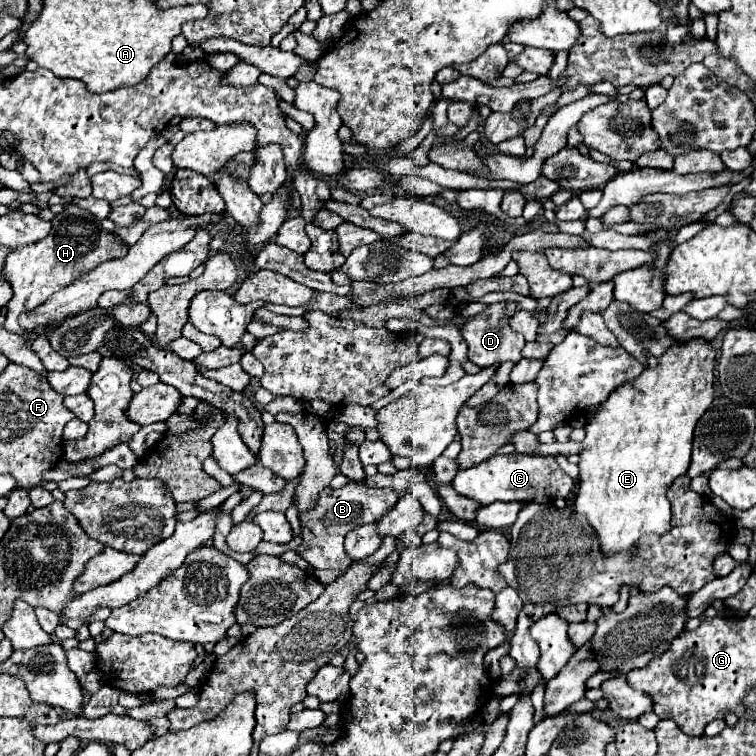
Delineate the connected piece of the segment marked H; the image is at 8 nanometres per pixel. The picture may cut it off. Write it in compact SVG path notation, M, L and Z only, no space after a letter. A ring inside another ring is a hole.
M67 205L65 211L59 213L57 219L53 219L51 223L53 223L53 229L45 239L37 241L35 245L29 245L29 247L19 247L19 249L11 251L5 259L3 275L11 283L13 297L7 303L7 315L5 315L3 329L7 329L9 333L19 333L27 339L35 339L39 335L49 337L59 327L59 323L51 323L45 327L35 327L33 331L27 331L19 325L19 321L17 321L19 315L33 313L53 293L65 289L71 281L83 277L83 273L89 273L103 261L119 259L119 257L127 255L127 245L119 237L107 233L95 215L91 215L89 211L83 211L75 205Z

